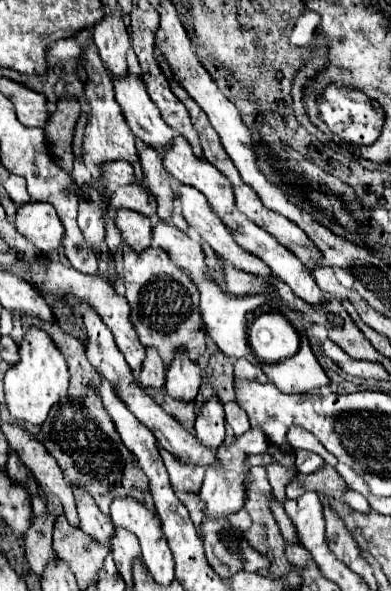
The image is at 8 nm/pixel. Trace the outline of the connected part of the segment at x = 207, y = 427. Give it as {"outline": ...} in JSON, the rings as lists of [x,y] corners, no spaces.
{"outline":[[[211,397],[195,419],[195,435],[207,449],[217,449],[225,439],[225,411],[219,397]]]}

